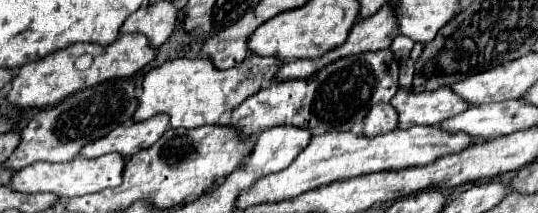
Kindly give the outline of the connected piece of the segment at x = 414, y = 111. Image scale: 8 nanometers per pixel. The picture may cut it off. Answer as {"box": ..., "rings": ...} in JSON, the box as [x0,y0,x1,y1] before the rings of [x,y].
{"box":[392,59,464,129],"rings":[[[407,59],[401,64],[398,93],[392,97],[392,107],[398,111],[398,129],[410,129],[414,125],[438,125],[444,117],[454,117],[464,111],[464,101],[456,97],[448,87],[426,91],[409,92],[409,80],[415,74],[414,62]]]}

